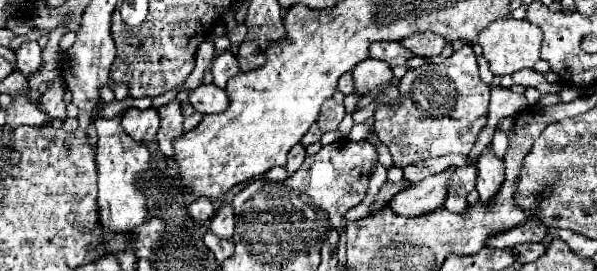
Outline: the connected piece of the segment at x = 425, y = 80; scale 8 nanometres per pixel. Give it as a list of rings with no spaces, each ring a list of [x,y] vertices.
[[[461,47],[453,51],[449,59],[439,65],[423,65],[417,69],[409,69],[399,83],[401,103],[391,109],[391,105],[381,105],[375,111],[375,133],[381,143],[385,143],[393,155],[393,163],[397,167],[407,167],[431,157],[441,157],[449,153],[467,155],[477,143],[479,133],[487,125],[487,107],[489,107],[489,85],[479,79],[477,59],[471,47]]]

